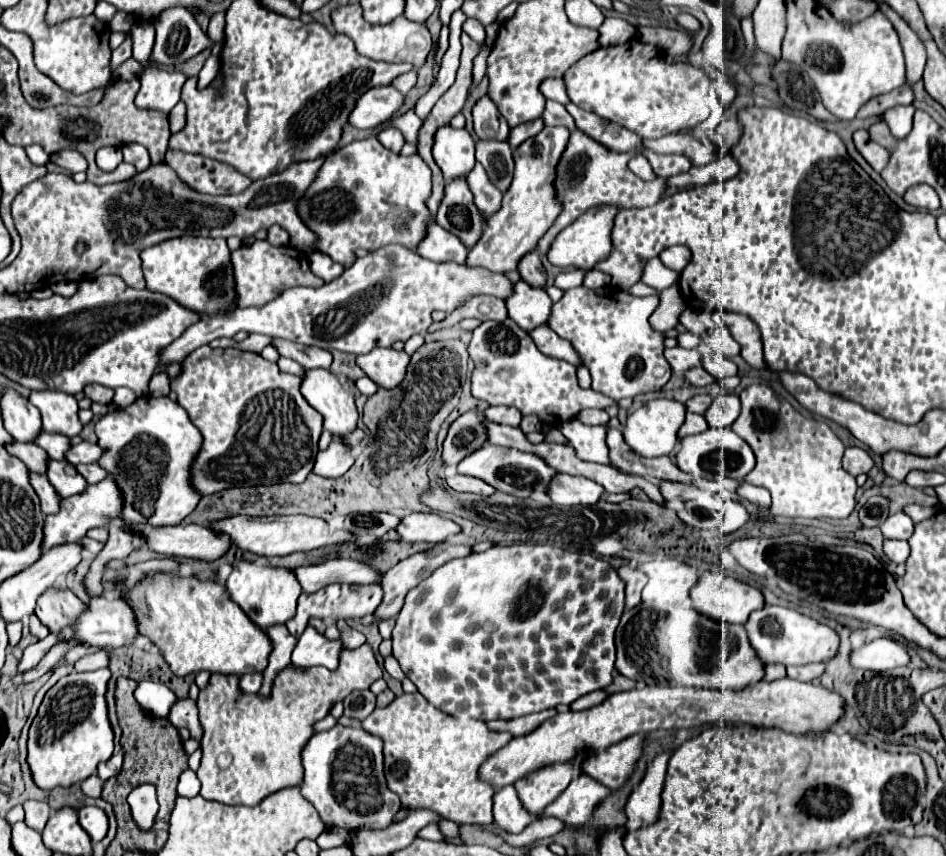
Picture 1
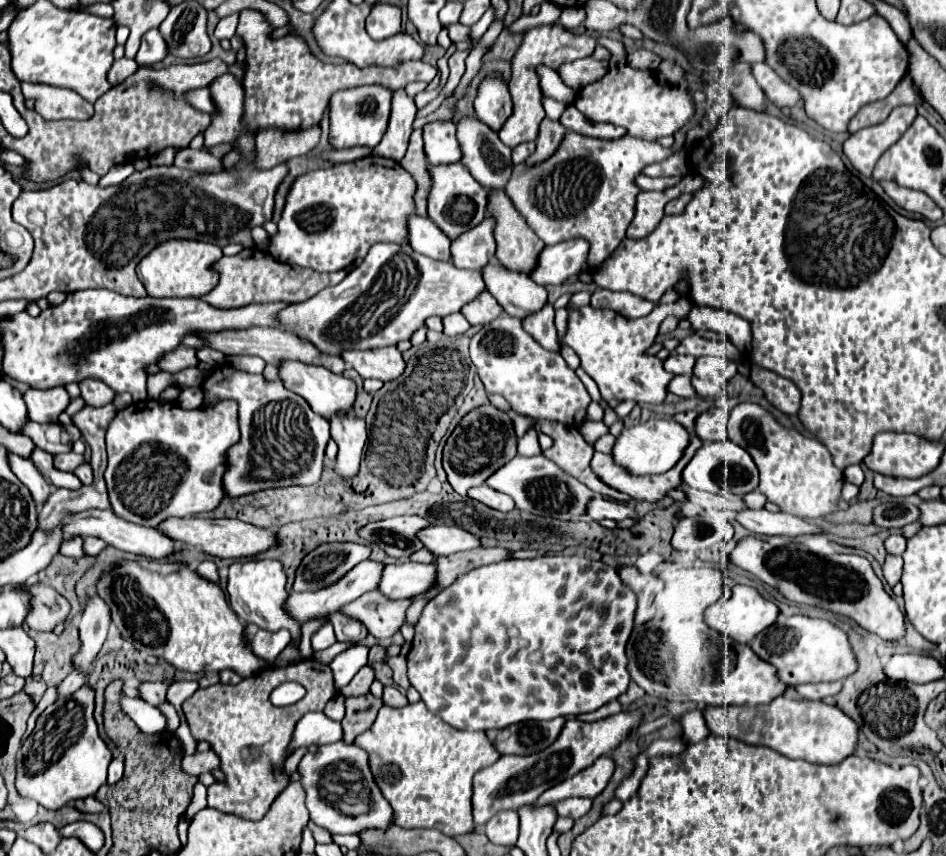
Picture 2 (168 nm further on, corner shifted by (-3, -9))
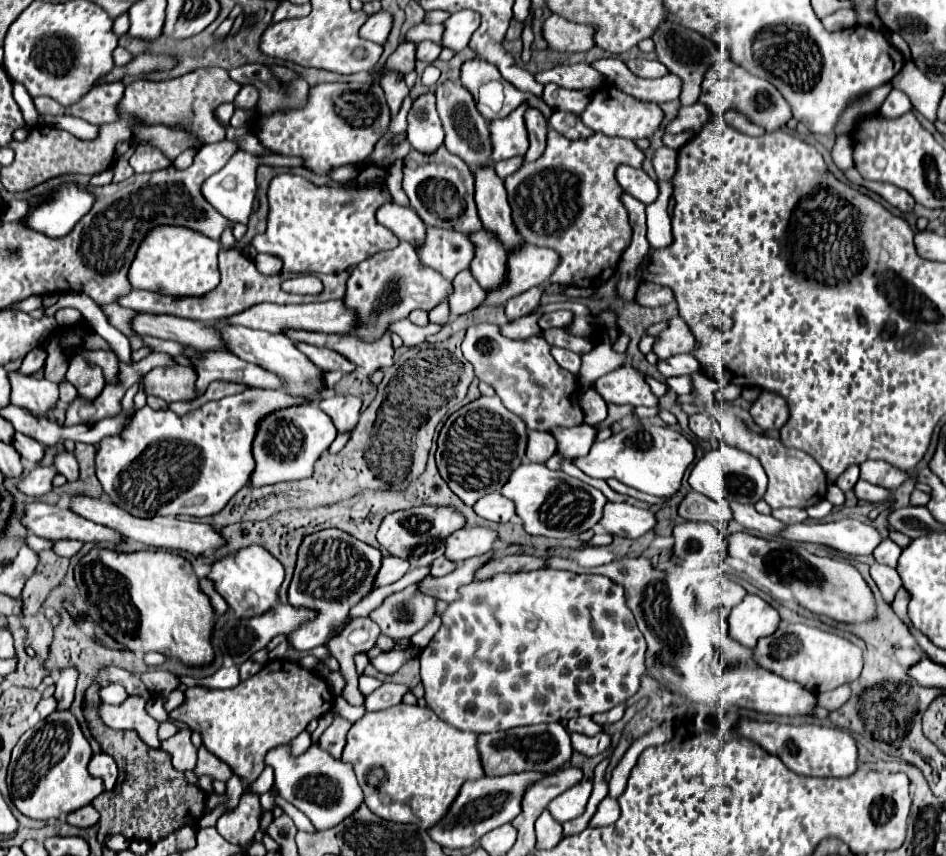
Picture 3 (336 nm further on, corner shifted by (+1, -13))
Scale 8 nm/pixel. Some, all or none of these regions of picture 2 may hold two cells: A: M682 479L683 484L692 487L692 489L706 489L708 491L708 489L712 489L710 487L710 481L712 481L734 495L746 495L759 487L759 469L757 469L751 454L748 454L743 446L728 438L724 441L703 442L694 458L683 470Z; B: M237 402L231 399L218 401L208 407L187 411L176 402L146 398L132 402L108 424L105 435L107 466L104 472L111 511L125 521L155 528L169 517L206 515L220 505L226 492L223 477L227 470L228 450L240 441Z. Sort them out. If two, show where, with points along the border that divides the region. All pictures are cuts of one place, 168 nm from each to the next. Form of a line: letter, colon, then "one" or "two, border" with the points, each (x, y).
A: one
B: one

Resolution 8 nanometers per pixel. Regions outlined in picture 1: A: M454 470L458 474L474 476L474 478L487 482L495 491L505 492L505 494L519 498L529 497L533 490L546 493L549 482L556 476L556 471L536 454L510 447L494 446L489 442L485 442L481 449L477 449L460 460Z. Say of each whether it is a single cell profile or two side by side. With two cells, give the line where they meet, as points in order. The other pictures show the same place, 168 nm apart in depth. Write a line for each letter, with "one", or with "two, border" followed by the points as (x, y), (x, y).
A: one

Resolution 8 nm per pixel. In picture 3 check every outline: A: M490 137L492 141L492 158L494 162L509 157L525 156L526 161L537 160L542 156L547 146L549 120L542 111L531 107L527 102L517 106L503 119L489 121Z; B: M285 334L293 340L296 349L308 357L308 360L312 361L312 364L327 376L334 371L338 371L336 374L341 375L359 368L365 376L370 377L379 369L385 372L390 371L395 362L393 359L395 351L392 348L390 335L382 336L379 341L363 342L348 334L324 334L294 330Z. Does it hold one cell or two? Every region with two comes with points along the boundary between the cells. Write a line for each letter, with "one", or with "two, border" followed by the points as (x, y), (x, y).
A: two, border (530, 105), (524, 114), (528, 140), (528, 148), (525, 155)
B: two, border (293, 341), (299, 340), (335, 350), (356, 368)

